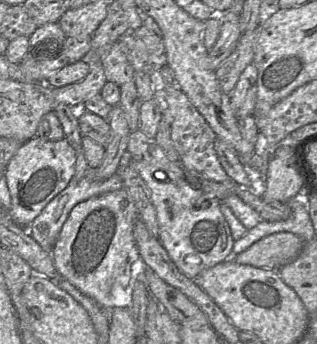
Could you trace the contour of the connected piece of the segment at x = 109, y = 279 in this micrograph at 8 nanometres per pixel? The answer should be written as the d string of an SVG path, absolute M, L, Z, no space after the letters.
M124 190L80 202L71 210L50 251L60 277L93 299L106 311L115 308L114 296L122 296L136 279L140 254L133 236L139 212Z

